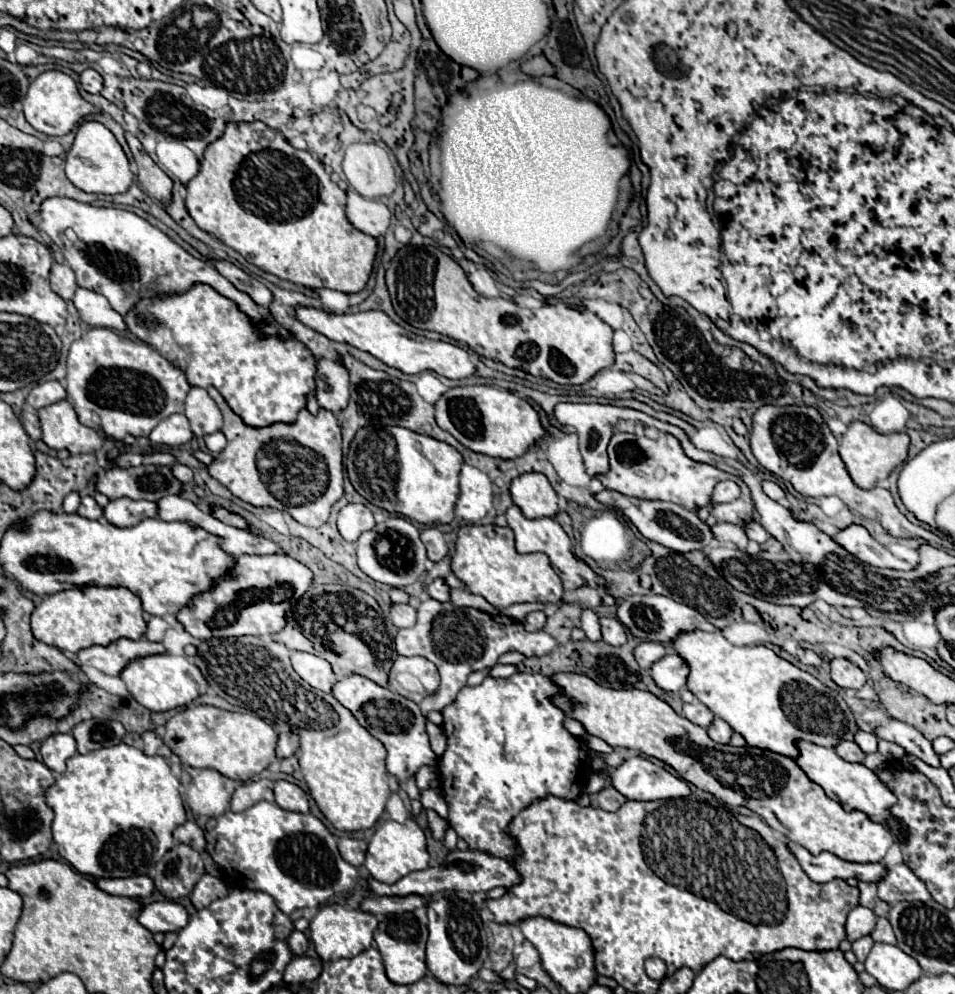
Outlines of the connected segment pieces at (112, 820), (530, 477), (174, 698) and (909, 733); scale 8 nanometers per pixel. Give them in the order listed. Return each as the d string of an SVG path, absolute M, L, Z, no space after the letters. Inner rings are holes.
M125 742L93 750L91 754L75 754L67 760L67 770L47 788L47 806L55 812L53 840L57 852L81 874L93 878L127 878L145 874L151 876L155 864L173 846L173 830L187 820L185 806L179 794L181 782L173 776L169 764L161 756L147 756Z
M527 472L517 476L511 482L511 498L527 518L551 518L557 514L557 494L543 474Z
M151 654L151 658L137 658L119 676L125 682L127 690L133 694L133 698L153 712L163 712L163 710L171 710L177 706L185 706L197 696L205 694L207 690L207 682L201 670L195 664L187 662L185 656Z
M891 718L885 726L875 726L873 734L877 738L899 744L901 748L905 748L907 752L915 754L917 758L921 758L923 762L927 762L935 768L939 766L939 756L933 752L931 742L927 738L923 738L923 734L919 734L919 730L915 730L913 726L907 726L905 722L899 722L899 720ZM919 750L921 750L921 754L917 754Z

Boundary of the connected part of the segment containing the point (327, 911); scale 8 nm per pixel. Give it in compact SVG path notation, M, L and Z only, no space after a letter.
M327 904L317 910L315 918L311 920L309 932L311 932L311 940L315 944L319 958L329 962L329 960L339 960L339 958L351 958L367 950L373 942L375 928L377 928L377 918L373 914L367 914L363 910L349 910L341 904Z

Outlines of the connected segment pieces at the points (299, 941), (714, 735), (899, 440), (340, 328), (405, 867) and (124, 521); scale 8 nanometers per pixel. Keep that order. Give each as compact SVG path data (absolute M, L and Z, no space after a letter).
M293 932L291 936L289 936L289 948L293 950L293 954L295 956L303 956L305 952L307 952L307 948L309 948L309 938L303 934L303 932Z
M715 716L715 720L713 720L711 726L707 728L707 734L709 734L711 740L715 740L715 742L719 742L719 744L729 744L733 730L731 730L731 726L729 726L725 720L721 720L719 716Z
M859 420L849 424L849 430L843 434L839 446L839 454L847 466L847 472L859 488L873 488L879 480L887 478L895 466L907 460L907 452L909 452L909 436L905 432L885 436Z
M297 306L295 316L305 326L317 330L319 334L327 336L335 342L347 342L349 346L355 346L359 350L365 350L385 362L391 368L401 370L403 374L419 374L425 370L437 372L445 378L467 378L475 372L475 364L471 362L469 354L461 350L459 346L445 344L441 340L429 340L425 336L417 336L413 332L407 332L399 324L395 324L385 312L371 310L371 312L357 312L357 314L333 314L325 312L321 308L313 306Z
M395 820L383 822L369 842L365 866L375 880L387 882L387 884L397 882L399 878L407 876L407 872L427 868L429 866L429 852L427 852L425 832L419 828L419 824L415 820L405 820L403 824L399 824Z
M119 498L119 500L111 500L105 508L103 508L103 516L113 524L113 526L135 526L139 524L143 518L157 518L157 504L155 502L147 502L147 500L129 500L129 498Z

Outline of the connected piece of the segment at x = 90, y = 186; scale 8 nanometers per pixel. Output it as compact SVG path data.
M95 120L81 122L75 142L65 156L65 174L77 188L93 194L121 194L133 184L133 172L121 144L107 126Z

